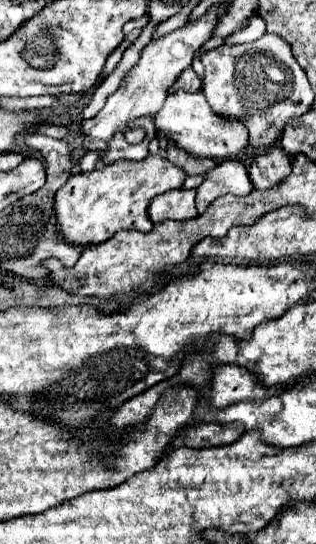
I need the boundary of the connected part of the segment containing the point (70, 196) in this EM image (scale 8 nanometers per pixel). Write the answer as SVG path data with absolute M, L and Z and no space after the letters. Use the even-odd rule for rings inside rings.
M158 155L146 157L140 163L118 161L90 173L76 173L66 181L64 187L58 189L54 199L56 235L74 245L90 245L108 241L122 229L148 233L152 229L152 221L146 213L146 207L156 195L178 189L184 179L184 171L178 171L176 165Z

